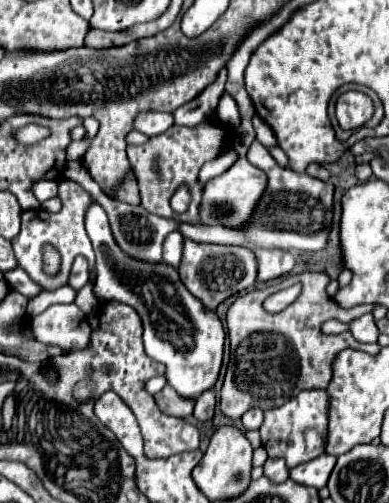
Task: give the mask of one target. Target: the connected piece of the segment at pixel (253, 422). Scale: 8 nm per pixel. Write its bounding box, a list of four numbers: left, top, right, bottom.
[241,409,263,431]

